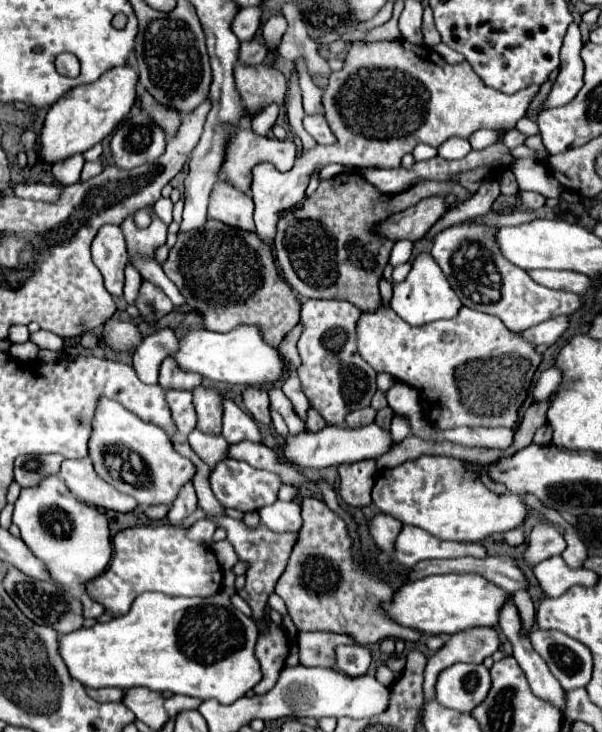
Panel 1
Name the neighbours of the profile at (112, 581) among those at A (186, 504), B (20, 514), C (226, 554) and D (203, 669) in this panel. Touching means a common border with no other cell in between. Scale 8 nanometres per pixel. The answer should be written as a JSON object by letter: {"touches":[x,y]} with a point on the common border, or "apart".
{"A":{"touches":[170,524]},"B":{"touches":[107,565]},"C":{"touches":[217,559]},"D":{"touches":[168,595]}}

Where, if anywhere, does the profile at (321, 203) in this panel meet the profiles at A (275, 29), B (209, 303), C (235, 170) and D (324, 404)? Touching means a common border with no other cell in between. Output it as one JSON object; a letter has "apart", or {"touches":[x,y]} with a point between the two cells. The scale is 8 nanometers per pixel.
{"A":"apart","B":{"touches":[283,277]},"C":"apart","D":{"touches":[335,299]}}

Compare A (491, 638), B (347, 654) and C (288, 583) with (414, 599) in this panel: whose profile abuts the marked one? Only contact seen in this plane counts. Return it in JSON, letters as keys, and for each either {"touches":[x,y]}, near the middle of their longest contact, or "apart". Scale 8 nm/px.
{"A":{"touches":[472,628]},"B":"apart","C":{"touches":[394,621]}}

